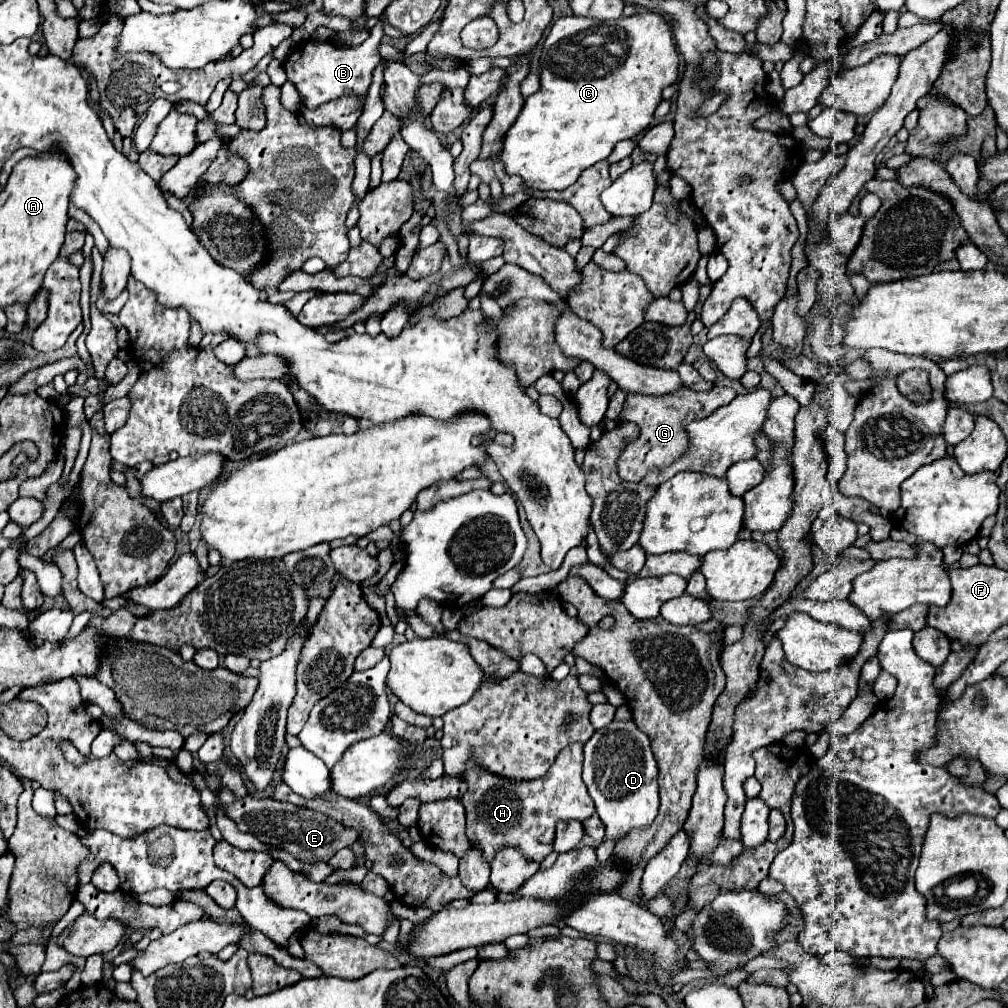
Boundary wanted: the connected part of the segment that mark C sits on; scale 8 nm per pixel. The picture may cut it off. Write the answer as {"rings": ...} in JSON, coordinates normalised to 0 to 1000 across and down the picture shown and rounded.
{"rings":[[[636,12],[608,22],[580,16],[557,16],[541,38],[537,58],[537,87],[525,95],[513,121],[503,129],[497,159],[505,173],[517,173],[523,185],[535,188],[561,188],[574,173],[594,159],[600,159],[614,139],[630,137],[648,119],[658,87],[674,77],[674,50],[668,22],[652,12]]]}

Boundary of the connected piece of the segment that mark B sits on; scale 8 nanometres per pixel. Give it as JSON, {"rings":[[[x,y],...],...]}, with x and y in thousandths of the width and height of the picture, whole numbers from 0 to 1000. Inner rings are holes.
{"rings":[[[374,24],[368,36],[352,48],[340,48],[330,42],[316,42],[316,44],[309,40],[299,42],[299,50],[293,50],[283,62],[285,77],[295,85],[307,109],[313,109],[318,101],[326,101],[342,93],[352,93],[360,97],[364,93],[364,87],[368,85],[370,69],[378,62],[376,56],[378,38],[380,38],[380,24]]]}

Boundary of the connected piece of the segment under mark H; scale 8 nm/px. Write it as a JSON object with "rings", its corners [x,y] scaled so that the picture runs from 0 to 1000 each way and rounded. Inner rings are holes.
{"rings":[[[574,736],[557,744],[543,768],[533,774],[507,774],[475,762],[469,754],[463,756],[461,766],[457,768],[463,784],[455,794],[463,808],[463,831],[471,841],[477,841],[477,849],[483,857],[487,857],[493,845],[503,839],[513,841],[529,855],[539,855],[539,851],[549,845],[551,815],[563,812],[578,815],[590,808],[588,794],[576,774],[576,756],[578,738]]]}

